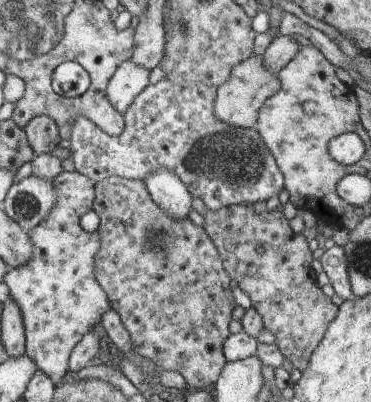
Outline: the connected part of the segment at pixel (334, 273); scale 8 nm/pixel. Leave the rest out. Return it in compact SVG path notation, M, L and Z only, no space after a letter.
M335 244L329 250L323 250L319 260L323 265L323 271L329 277L329 282L333 286L335 294L345 301L352 300L354 295L347 272L347 260L345 260L343 247Z

